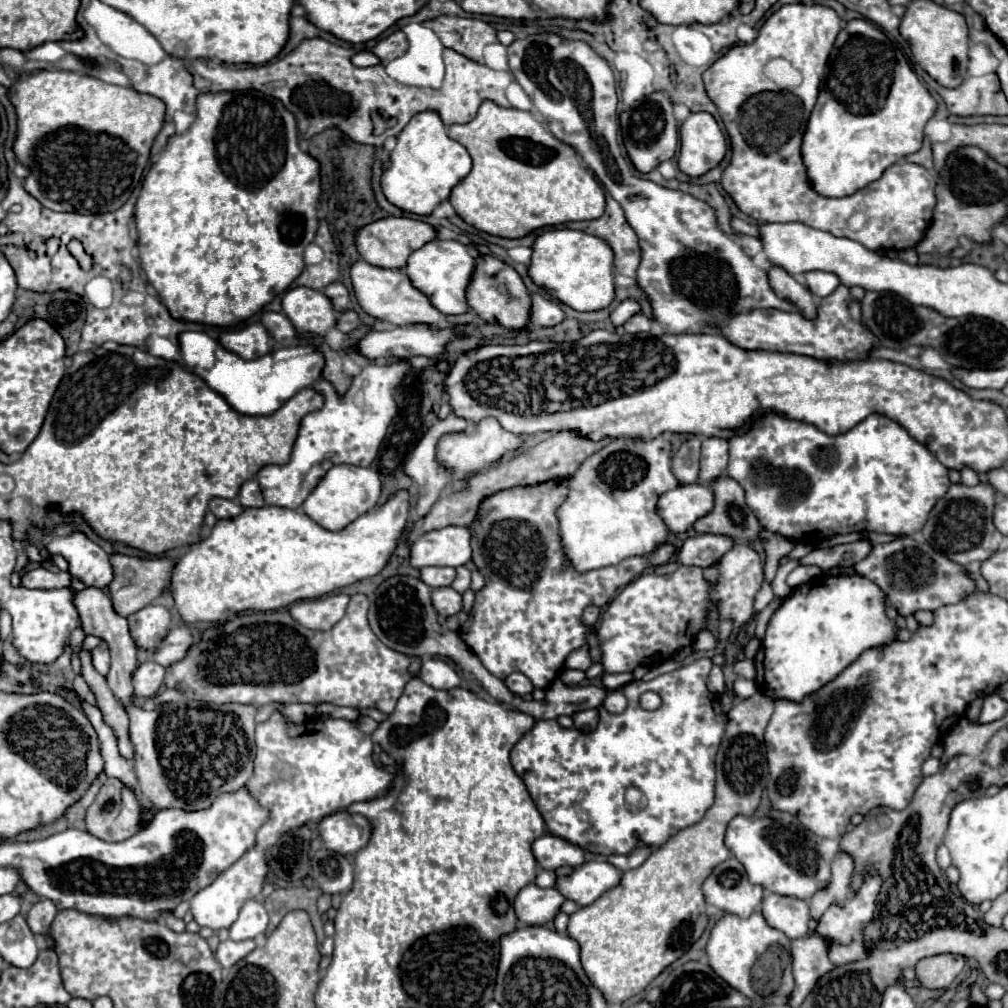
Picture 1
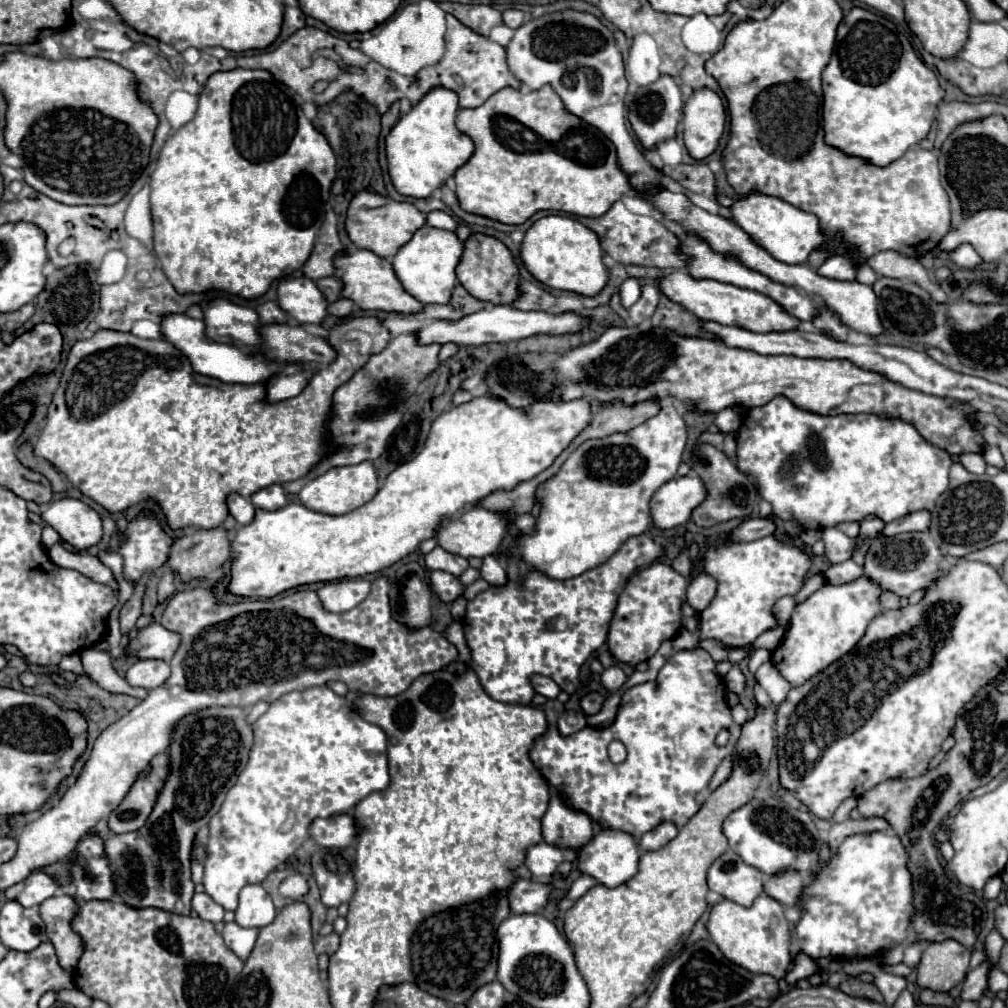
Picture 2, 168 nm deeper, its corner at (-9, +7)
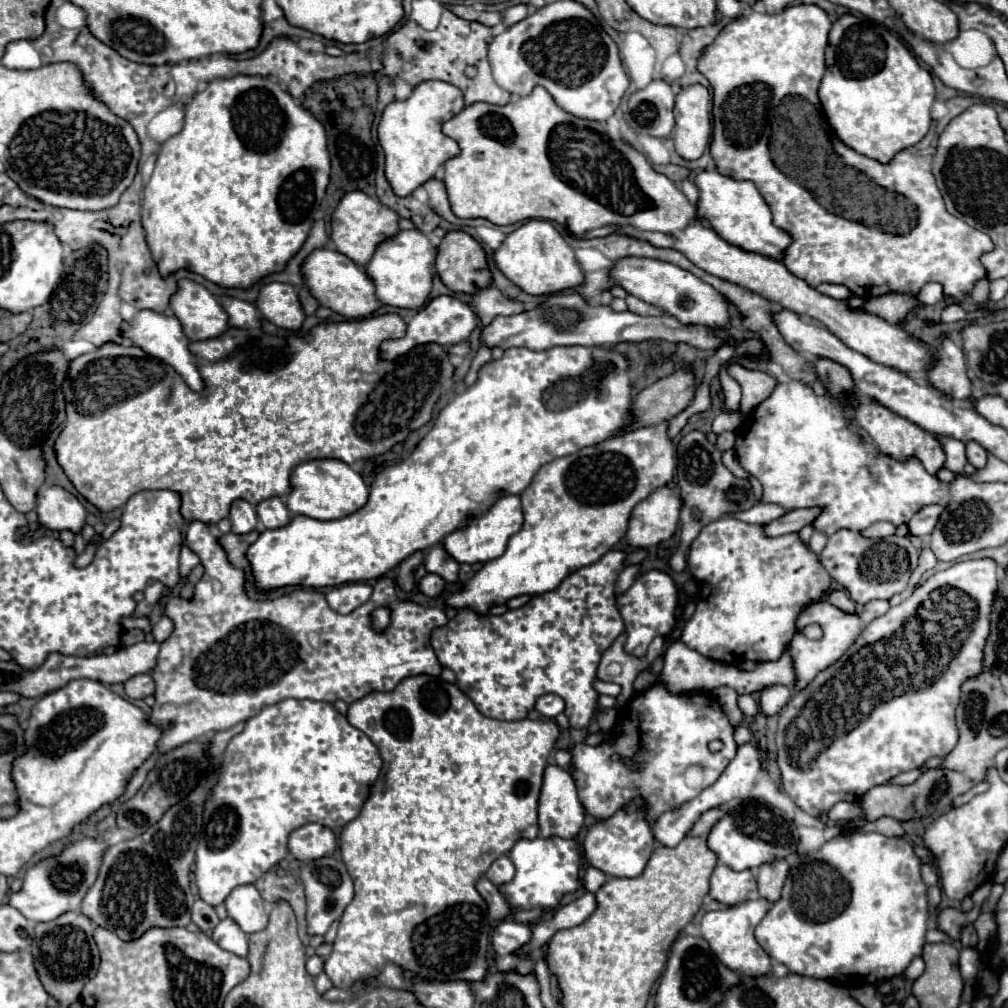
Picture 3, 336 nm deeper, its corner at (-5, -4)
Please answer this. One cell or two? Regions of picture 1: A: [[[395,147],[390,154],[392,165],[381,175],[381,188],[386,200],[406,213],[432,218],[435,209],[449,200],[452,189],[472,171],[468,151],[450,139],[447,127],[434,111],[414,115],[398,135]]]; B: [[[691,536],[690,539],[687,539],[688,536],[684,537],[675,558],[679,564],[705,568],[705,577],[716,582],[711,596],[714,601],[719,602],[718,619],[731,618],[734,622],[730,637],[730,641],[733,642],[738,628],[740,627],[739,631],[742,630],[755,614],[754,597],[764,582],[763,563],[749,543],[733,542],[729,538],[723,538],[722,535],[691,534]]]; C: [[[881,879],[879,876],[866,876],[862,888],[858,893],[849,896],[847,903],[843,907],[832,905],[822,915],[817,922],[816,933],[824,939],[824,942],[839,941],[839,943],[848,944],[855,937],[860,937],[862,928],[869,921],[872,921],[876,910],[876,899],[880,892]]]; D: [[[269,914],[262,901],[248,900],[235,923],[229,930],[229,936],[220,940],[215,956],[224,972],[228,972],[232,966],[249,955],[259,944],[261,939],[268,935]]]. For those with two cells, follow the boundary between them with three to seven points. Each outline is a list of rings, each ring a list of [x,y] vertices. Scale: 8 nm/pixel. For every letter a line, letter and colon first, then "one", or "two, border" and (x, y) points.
A: one
B: two, border (735, 542), (720, 559), (705, 568)
C: one
D: two, border (228, 937), (233, 940), (251, 938), (257, 941)

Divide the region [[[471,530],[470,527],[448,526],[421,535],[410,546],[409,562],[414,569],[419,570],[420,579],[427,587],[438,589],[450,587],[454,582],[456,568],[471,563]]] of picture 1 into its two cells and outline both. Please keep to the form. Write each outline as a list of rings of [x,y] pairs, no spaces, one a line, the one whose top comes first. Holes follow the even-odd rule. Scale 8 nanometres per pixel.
[[[448,526],[421,535],[410,546],[409,562],[416,570],[424,567],[460,567],[471,563],[470,527]]]
[[[424,567],[419,570],[419,573],[421,581],[432,590],[452,586],[455,575],[457,575],[455,567]]]

